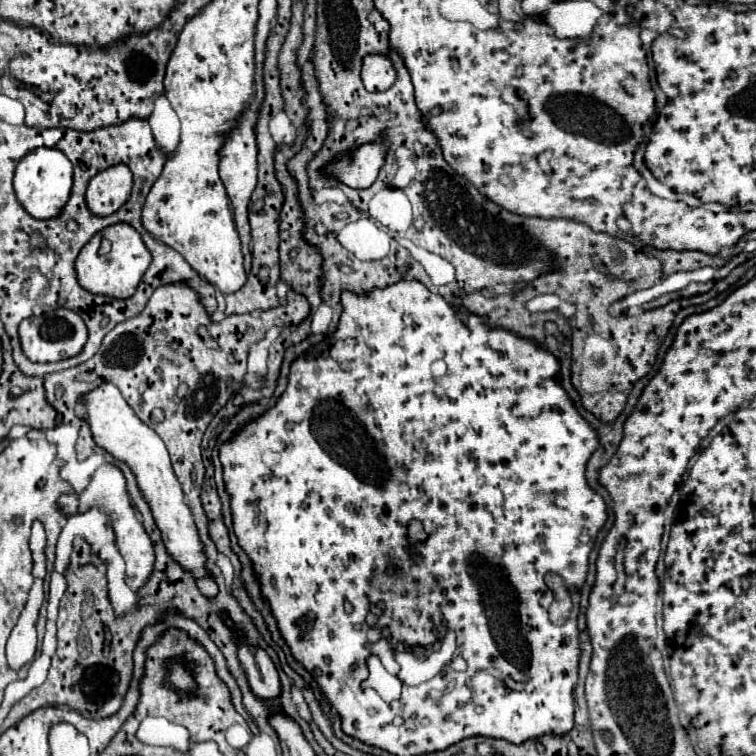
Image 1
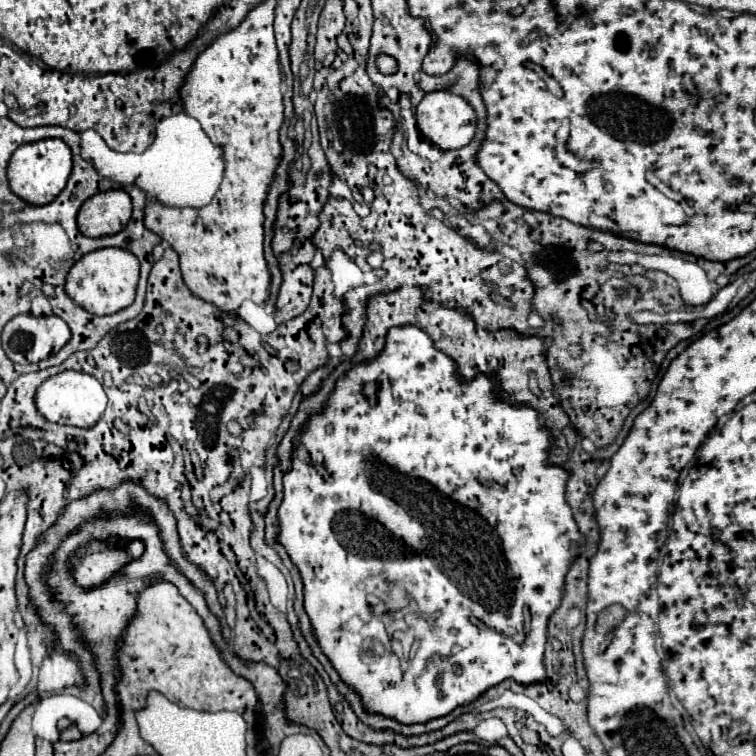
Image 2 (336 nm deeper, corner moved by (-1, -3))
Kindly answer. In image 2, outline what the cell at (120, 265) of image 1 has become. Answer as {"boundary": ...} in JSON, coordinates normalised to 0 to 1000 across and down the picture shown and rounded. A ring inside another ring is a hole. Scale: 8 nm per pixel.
{"boundary":[[[138,327],[108,337],[93,356],[87,366],[90,393],[124,417],[146,417],[177,398],[180,377],[185,364],[185,345],[172,332],[159,327]]]}

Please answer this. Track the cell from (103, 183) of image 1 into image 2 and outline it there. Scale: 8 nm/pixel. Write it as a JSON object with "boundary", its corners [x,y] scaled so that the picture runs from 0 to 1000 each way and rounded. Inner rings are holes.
{"boundary":[[[164,250],[122,258],[103,282],[103,303],[114,313],[151,311],[167,300],[175,284],[175,263]]]}

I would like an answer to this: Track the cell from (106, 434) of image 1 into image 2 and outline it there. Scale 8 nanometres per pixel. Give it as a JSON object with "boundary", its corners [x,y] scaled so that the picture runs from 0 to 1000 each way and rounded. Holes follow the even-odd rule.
{"boundary":[[[106,491],[77,493],[61,501],[48,517],[48,538],[63,557],[79,562],[95,562],[106,567],[124,565],[132,557],[132,549],[138,549],[140,536],[143,536],[143,522],[135,507],[127,499]]]}

